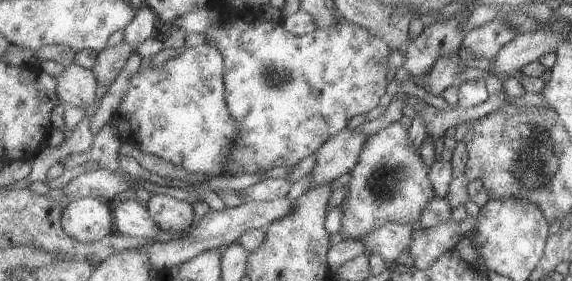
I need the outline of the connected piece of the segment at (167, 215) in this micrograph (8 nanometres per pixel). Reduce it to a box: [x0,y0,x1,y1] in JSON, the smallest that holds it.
[146,194,197,233]

